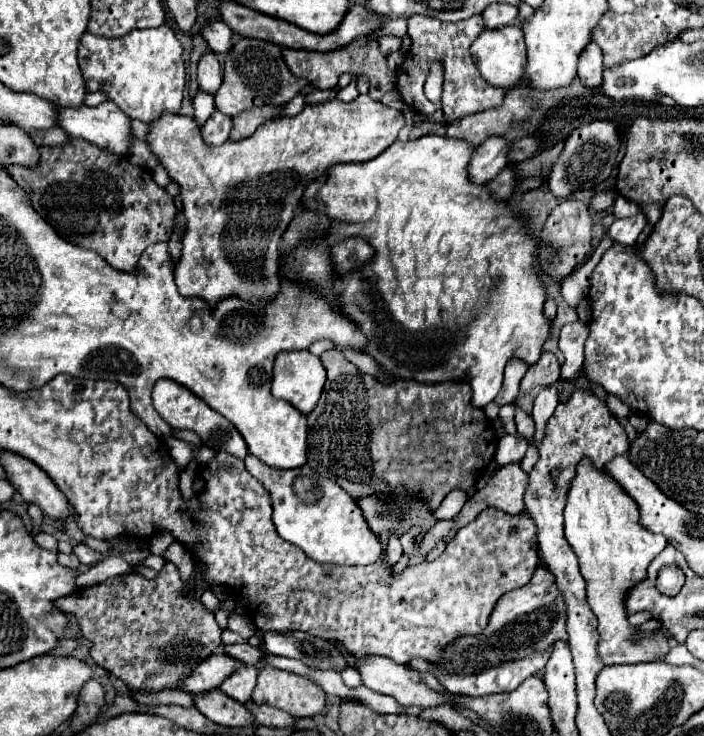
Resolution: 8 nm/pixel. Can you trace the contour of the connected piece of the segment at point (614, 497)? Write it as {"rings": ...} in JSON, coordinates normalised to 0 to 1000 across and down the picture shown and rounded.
{"rings":[[[837,622],[822,628],[820,647],[808,666],[803,690],[803,731],[822,758],[825,780],[834,791],[834,818],[851,842],[851,894],[859,902],[891,902],[928,899],[950,889],[950,875],[942,859],[919,859],[908,875],[899,875],[896,867],[908,861],[908,853],[893,848],[888,826],[891,804],[916,788],[919,769],[947,742],[947,734],[945,728],[911,717],[908,693],[899,677],[893,677],[857,639],[845,639]]]}

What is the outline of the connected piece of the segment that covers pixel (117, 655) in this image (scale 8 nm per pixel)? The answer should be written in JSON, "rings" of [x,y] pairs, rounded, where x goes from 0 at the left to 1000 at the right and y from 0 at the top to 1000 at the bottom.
{"rings":[[[237,764],[237,766],[232,769],[232,774],[229,774],[217,788],[209,788],[209,785],[203,785],[203,783],[195,780],[195,777],[183,777],[183,780],[178,780],[178,783],[166,783],[166,785],[149,788],[146,793],[135,793],[135,796],[126,796],[126,799],[112,799],[112,802],[107,802],[107,804],[98,807],[98,810],[84,813],[84,815],[81,815],[81,823],[84,823],[87,832],[104,834],[104,837],[109,840],[109,848],[112,848],[112,853],[115,853],[115,861],[129,872],[129,894],[132,894],[143,908],[161,913],[161,916],[163,916],[166,921],[172,921],[183,935],[192,935],[192,938],[234,938],[234,935],[243,938],[243,935],[251,935],[251,929],[271,913],[274,905],[280,905],[286,897],[291,897],[294,891],[300,891],[300,889],[314,878],[314,853],[300,845],[303,834],[300,834],[297,829],[291,829],[291,823],[288,823],[283,815],[260,810],[257,802],[260,802],[260,791],[257,791],[257,785],[254,785],[254,774],[251,774],[249,766]]]}

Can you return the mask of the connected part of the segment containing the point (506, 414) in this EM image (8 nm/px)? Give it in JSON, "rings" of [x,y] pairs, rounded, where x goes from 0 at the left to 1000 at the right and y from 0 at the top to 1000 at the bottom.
{"rings":[[[729,549],[726,552],[712,552],[709,554],[709,571],[717,576],[717,582],[720,582],[720,590],[726,590],[726,587],[732,587],[732,554],[729,554]]]}

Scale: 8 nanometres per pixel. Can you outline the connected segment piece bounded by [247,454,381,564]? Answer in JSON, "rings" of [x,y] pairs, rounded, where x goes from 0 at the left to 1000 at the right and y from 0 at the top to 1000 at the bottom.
{"rings":[[[354,617],[351,641],[362,647],[385,668],[391,717],[396,728],[425,742],[447,764],[527,766],[538,758],[538,734],[482,734],[482,723],[527,723],[527,717],[521,715],[521,707],[516,704],[510,685],[493,668],[487,668],[487,663],[459,649],[442,633],[402,641],[368,628]]]}

